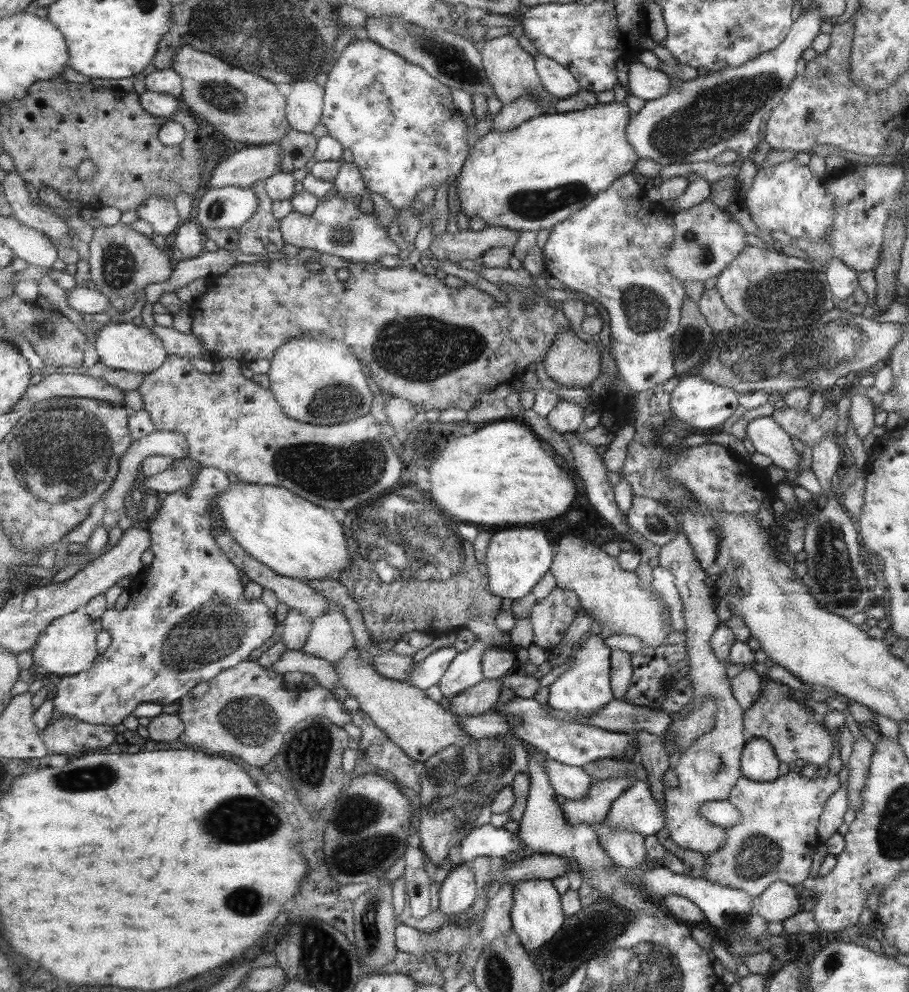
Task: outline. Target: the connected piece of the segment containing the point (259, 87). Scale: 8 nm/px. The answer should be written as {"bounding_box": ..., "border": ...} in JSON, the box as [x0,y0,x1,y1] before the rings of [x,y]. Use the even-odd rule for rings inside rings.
{"bounding_box":[172,46,289,146],"border":[[[182,46],[177,52],[172,64],[183,78],[182,101],[190,113],[212,124],[225,138],[261,146],[274,144],[289,131],[287,99],[279,94],[275,84],[192,46]]]}

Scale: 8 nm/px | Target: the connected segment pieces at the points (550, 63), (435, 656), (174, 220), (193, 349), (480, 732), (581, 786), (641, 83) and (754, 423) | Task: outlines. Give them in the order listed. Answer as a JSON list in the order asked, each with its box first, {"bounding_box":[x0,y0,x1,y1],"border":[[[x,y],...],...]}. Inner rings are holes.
[{"bounding_box":[534,53,580,101],"border":[[[541,53],[535,54],[534,57],[536,58],[536,74],[539,76],[540,82],[549,94],[555,96],[557,101],[575,94],[580,88],[570,76],[570,72],[557,62]]]},{"bounding_box":[403,647,456,692],"border":[[[441,647],[432,651],[421,661],[413,664],[411,672],[404,678],[403,682],[417,687],[423,692],[430,686],[436,686],[456,654],[453,647]]]},{"bounding_box":[136,197,184,236],"border":[[[149,197],[149,200],[136,209],[139,219],[146,221],[157,234],[169,236],[177,232],[184,223],[179,216],[177,204],[165,197]]]},{"bounding_box":[153,323,207,360],"border":[[[156,323],[153,332],[163,339],[169,355],[176,355],[187,360],[207,356],[199,340],[189,332],[183,334],[174,328],[167,328]]]},{"bounding_box":[455,710,512,740],"border":[[[489,710],[475,716],[455,715],[456,722],[463,726],[464,734],[474,740],[483,737],[494,737],[495,735],[512,736],[506,718],[502,714],[498,714],[498,712]]]},{"bounding_box":[546,759,592,800],"border":[[[547,759],[546,773],[553,790],[566,800],[579,800],[590,789],[592,778],[581,768]]]},{"bounding_box":[627,61,672,101],"border":[[[629,61],[627,78],[628,96],[640,98],[643,101],[651,101],[664,97],[670,88],[672,80],[661,71],[646,68],[643,63]]]},{"bounding_box":[746,416,800,472],"border":[[[771,416],[751,419],[746,425],[746,438],[753,445],[755,452],[771,459],[773,466],[785,472],[794,470],[800,461],[788,434]]]}]

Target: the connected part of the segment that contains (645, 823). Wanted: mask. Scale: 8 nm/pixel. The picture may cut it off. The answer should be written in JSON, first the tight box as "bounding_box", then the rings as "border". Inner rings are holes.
{"bounding_box":[603,779,664,837],"border":[[[644,779],[634,780],[632,785],[612,802],[611,810],[603,821],[619,831],[633,831],[646,837],[655,835],[664,827],[664,809],[651,798]]]}

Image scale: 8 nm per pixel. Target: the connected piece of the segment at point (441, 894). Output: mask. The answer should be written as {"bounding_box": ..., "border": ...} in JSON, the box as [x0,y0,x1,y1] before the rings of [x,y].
{"bounding_box":[438,864,478,913],"border":[[[456,864],[443,879],[438,892],[438,908],[441,913],[465,912],[478,892],[470,865]]]}

